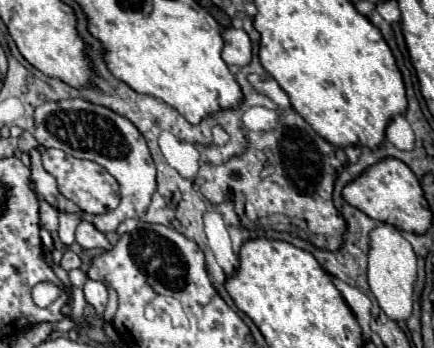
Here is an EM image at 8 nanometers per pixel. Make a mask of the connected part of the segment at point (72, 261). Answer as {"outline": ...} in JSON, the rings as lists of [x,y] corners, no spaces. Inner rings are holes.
{"outline":[[[65,251],[63,253],[63,259],[61,259],[61,263],[59,263],[65,271],[71,271],[71,269],[77,269],[79,265],[81,265],[81,259],[79,259],[79,255],[75,255],[73,251]]]}

